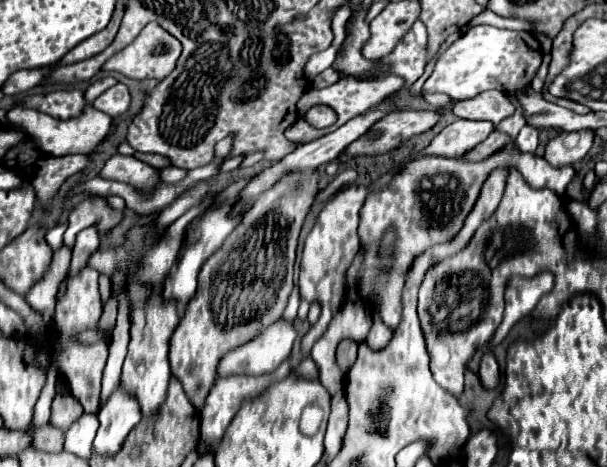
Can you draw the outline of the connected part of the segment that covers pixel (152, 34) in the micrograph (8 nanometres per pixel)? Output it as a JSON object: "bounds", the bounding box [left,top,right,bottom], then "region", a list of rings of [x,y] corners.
{"bounds":[102,22,182,78],"region":[[[150,22],[142,28],[142,32],[138,34],[138,38],[126,46],[124,50],[120,50],[114,58],[110,58],[102,70],[106,72],[120,72],[124,76],[144,76],[144,78],[162,78],[168,76],[174,70],[174,62],[178,60],[182,52],[182,44],[170,36],[166,30],[162,30],[156,22]]]}

